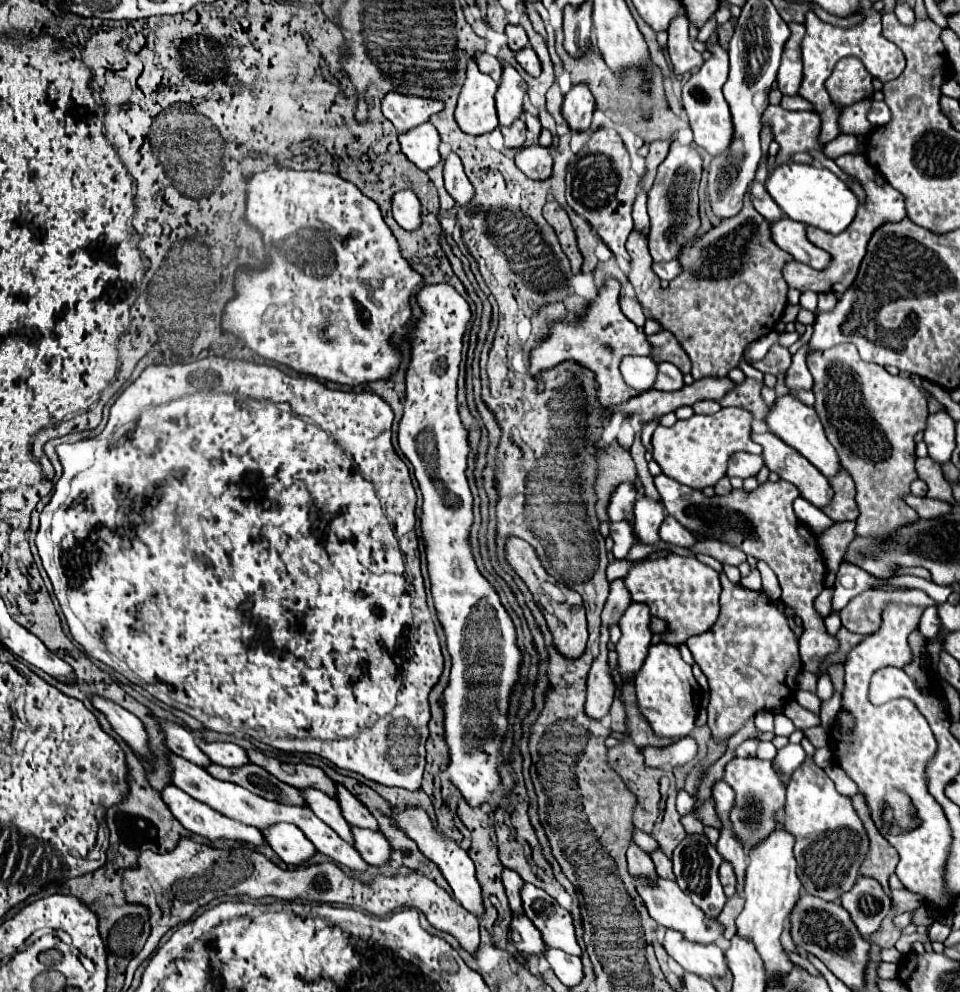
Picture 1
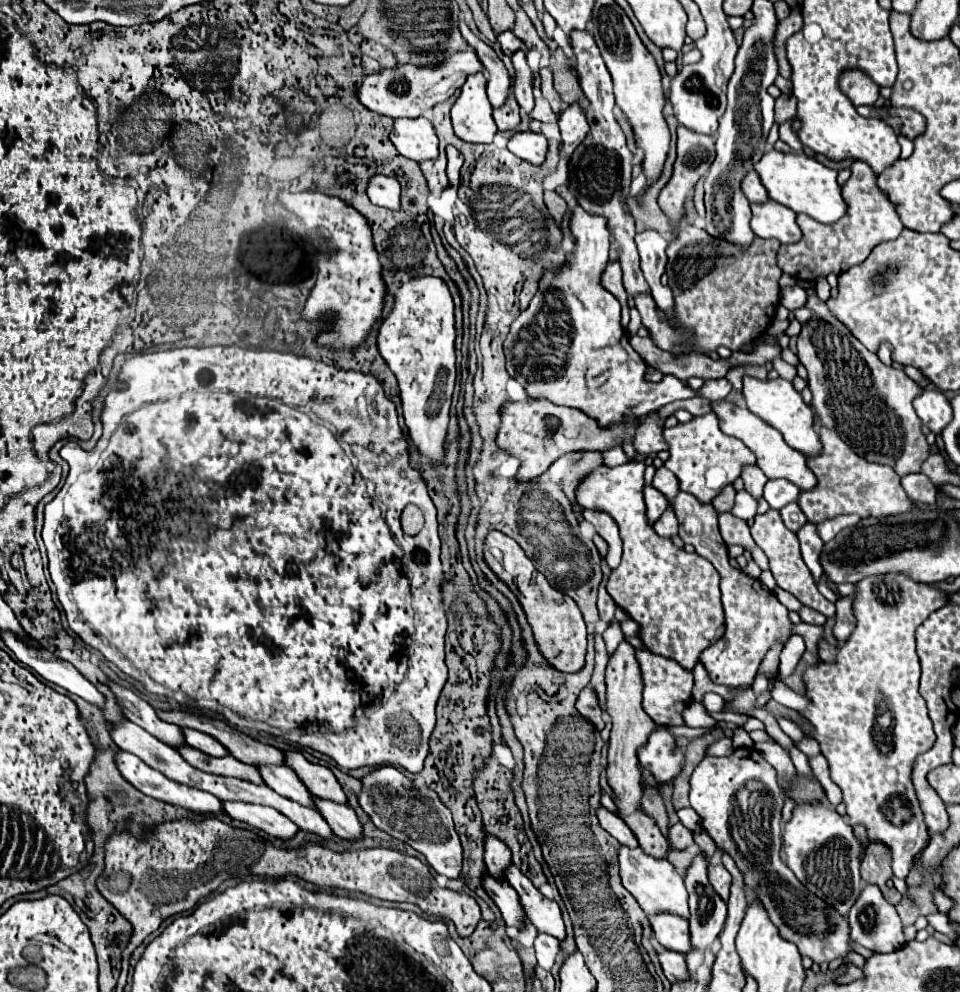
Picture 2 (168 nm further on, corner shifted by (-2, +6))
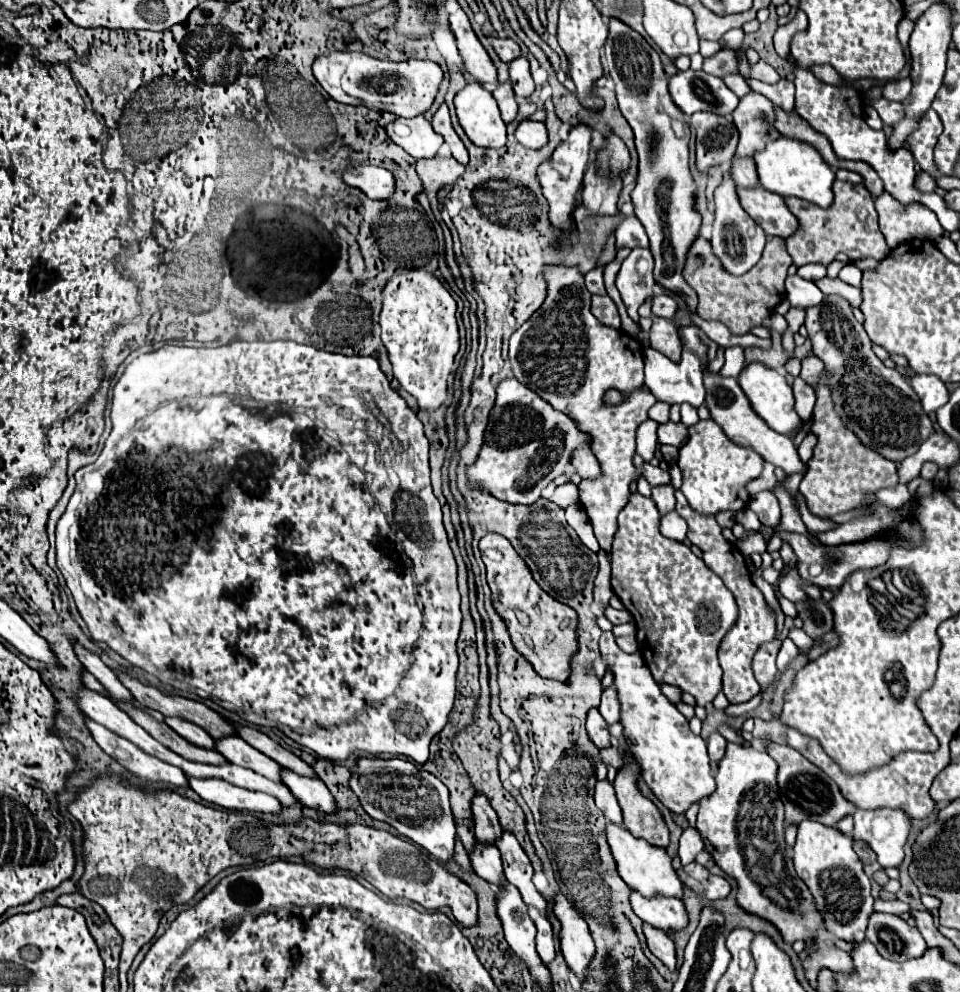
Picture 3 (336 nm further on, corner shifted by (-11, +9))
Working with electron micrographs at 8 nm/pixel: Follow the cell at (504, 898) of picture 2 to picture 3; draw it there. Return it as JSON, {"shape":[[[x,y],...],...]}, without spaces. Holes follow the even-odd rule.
{"shape":[[[477,843],[475,851],[469,857],[471,857],[471,865],[473,865],[475,873],[481,879],[485,879],[497,887],[505,885],[505,873],[501,871],[501,853],[497,851],[497,847]]]}

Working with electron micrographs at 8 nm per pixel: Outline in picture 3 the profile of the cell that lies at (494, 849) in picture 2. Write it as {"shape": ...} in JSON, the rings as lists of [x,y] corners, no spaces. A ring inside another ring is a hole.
{"shape":[[[475,795],[473,799],[473,819],[477,841],[483,841],[485,845],[495,845],[495,841],[501,839],[503,829],[497,821],[497,813],[483,795]]]}

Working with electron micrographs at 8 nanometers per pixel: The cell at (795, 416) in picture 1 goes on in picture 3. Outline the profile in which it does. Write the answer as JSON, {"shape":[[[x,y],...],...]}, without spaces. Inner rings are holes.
{"shape":[[[751,363],[747,365],[741,375],[739,375],[739,385],[743,389],[743,393],[747,395],[747,399],[751,401],[753,409],[757,415],[761,415],[767,425],[771,429],[775,429],[777,433],[785,433],[785,435],[795,435],[797,429],[803,425],[803,419],[797,415],[795,411],[795,395],[793,395],[793,387],[787,383],[785,375],[775,371],[775,369],[769,369],[761,363]]]}

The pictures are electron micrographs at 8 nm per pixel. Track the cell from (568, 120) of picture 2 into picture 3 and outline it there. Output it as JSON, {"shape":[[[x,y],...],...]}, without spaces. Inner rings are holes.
{"shape":[[[577,123],[571,131],[569,131],[569,139],[565,139],[553,153],[553,157],[549,161],[545,161],[539,171],[537,177],[541,181],[543,187],[543,195],[549,201],[549,219],[555,227],[561,229],[569,229],[573,223],[573,209],[577,205],[577,191],[587,167],[587,159],[589,159],[589,149],[591,149],[591,129],[585,123]]]}

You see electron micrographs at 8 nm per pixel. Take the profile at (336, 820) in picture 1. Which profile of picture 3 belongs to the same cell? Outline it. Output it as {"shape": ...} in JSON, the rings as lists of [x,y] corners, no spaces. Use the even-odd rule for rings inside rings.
{"shape":[[[237,735],[225,737],[221,741],[217,741],[217,751],[227,757],[231,763],[247,767],[275,783],[281,783],[281,773],[283,773],[283,765],[275,763],[273,759],[269,759],[265,753],[257,751],[255,747],[251,747],[247,741],[243,741]]]}

